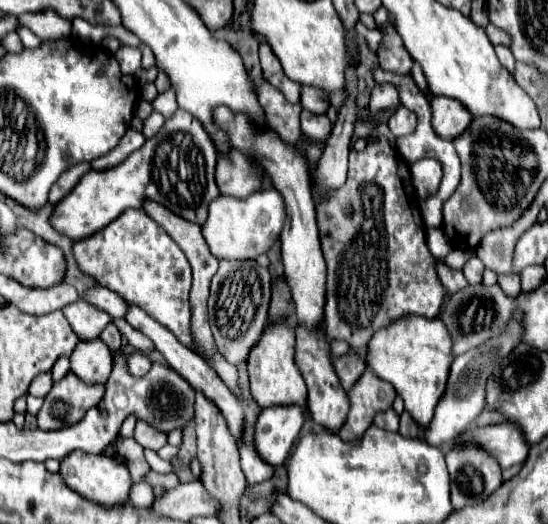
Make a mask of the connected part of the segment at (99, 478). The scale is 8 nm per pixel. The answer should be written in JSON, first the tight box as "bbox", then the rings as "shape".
{"bbox":[60,451,132,507],"shape":[[[76,451],[76,453],[70,453],[68,457],[62,459],[60,475],[70,489],[74,489],[78,495],[86,497],[92,503],[98,503],[98,505],[104,505],[104,507],[114,507],[114,505],[128,503],[128,493],[130,493],[130,487],[132,487],[132,479],[130,479],[130,473],[128,473],[126,465],[116,461],[116,459]]]}

